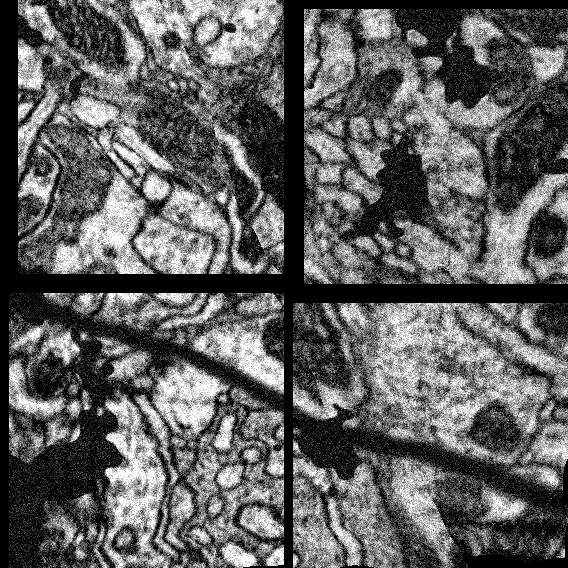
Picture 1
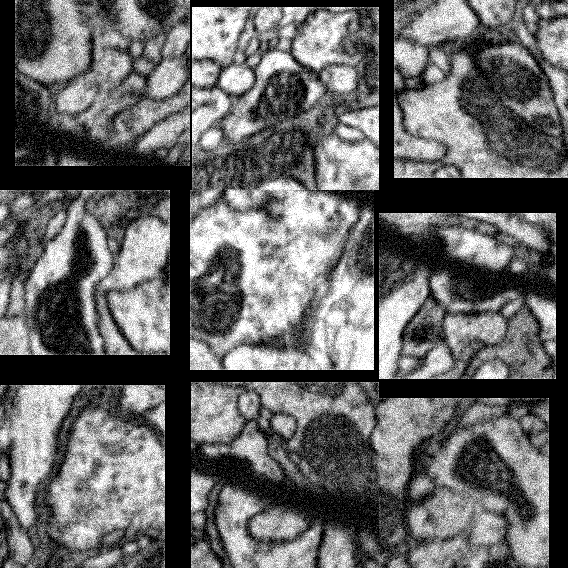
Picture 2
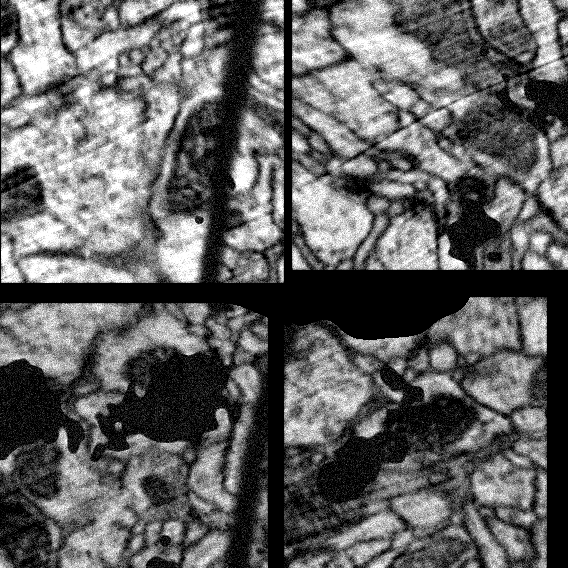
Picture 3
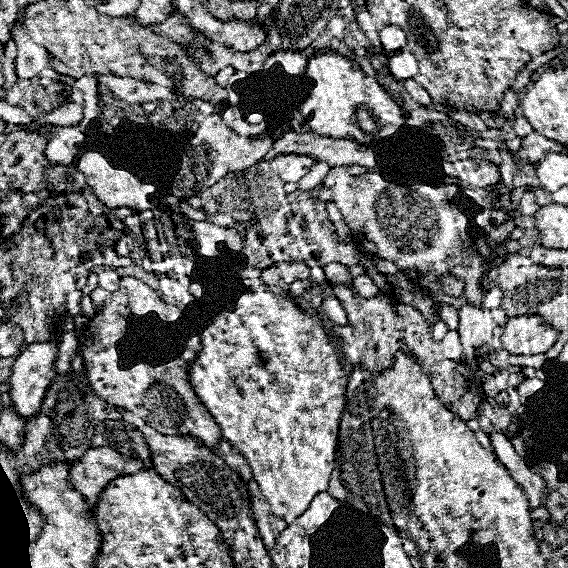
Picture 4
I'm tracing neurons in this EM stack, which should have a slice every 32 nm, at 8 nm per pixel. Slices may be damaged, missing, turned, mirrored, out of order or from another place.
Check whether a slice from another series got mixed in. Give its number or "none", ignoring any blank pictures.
4

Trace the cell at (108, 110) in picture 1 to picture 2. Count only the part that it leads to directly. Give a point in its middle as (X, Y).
(494, 2)

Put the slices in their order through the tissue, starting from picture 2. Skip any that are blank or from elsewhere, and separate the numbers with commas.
2, 3, 1

